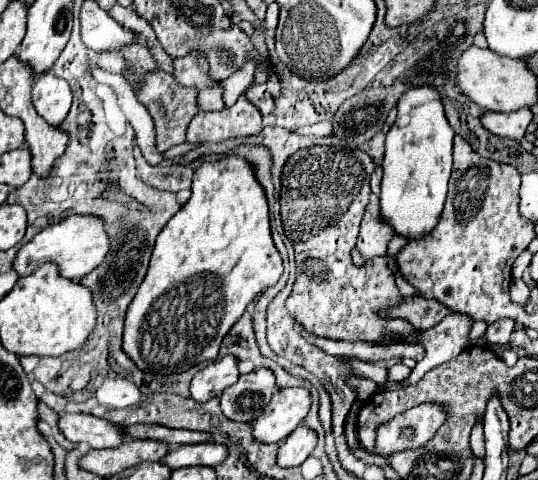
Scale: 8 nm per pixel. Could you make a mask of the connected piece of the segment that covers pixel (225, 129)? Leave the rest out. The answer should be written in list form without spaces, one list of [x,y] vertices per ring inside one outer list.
[[[241,93],[233,107],[211,113],[197,113],[187,127],[185,143],[217,143],[235,135],[257,135],[261,129],[263,125],[259,109],[247,101],[245,93]]]

